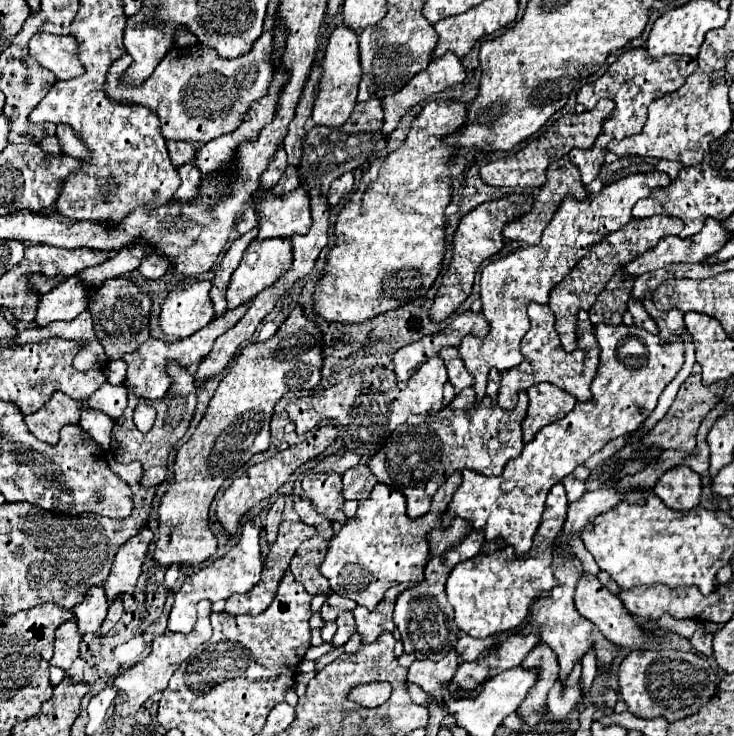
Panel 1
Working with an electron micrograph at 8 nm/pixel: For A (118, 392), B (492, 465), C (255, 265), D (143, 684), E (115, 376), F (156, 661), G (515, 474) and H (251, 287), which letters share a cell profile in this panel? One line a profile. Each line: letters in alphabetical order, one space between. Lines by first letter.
A
B
C H
D F
E
G

